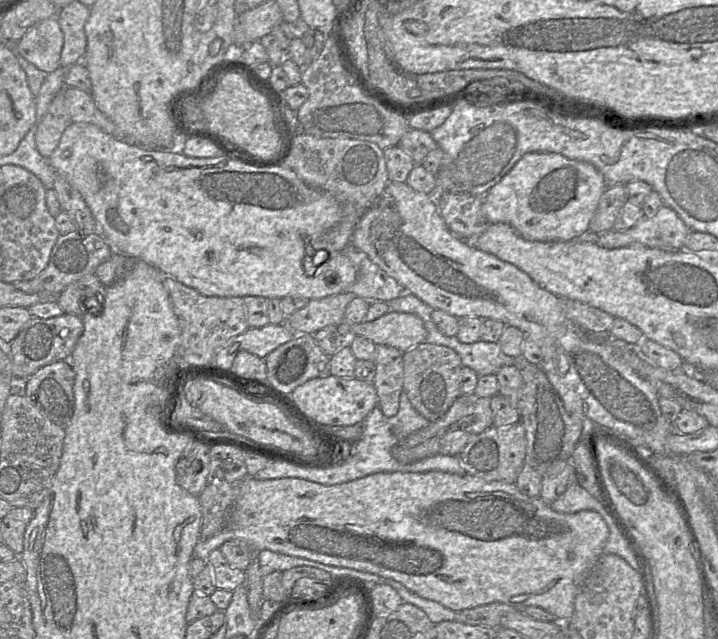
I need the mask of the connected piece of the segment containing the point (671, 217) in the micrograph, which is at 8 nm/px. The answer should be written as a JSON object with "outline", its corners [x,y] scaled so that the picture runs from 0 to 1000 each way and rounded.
{"outline":[[[926,319],[909,340],[896,340],[884,354],[869,362],[840,365],[830,380],[845,390],[866,388],[876,383],[896,383],[926,393],[953,390],[964,360],[944,335]]]}

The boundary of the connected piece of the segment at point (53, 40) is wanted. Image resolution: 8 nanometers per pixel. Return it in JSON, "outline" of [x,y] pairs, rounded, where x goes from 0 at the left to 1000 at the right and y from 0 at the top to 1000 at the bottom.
{"outline":[[[78,23],[46,39],[22,67],[22,78],[53,108],[71,114],[85,103],[88,66]]]}

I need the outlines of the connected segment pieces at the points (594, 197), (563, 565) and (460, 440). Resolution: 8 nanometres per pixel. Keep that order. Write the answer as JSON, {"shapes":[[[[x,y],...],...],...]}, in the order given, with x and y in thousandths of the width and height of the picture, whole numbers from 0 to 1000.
{"shapes":[[[[738,238],[671,308],[671,333],[682,351],[703,349],[726,371],[740,377],[802,377],[815,366],[845,296],[838,271],[825,257],[792,249],[772,238]]],[[[617,737],[528,739],[467,759],[450,759],[418,748],[358,751],[352,745],[344,745],[333,753],[336,753],[336,764],[320,798],[316,826],[322,833],[322,844],[338,845],[350,859],[376,861],[454,884],[489,889],[547,906],[578,930],[610,942],[631,956],[698,942],[717,953],[748,948],[772,962],[779,973],[791,973],[799,962],[799,937],[815,905],[840,869],[841,853],[848,837],[843,815],[829,800],[774,801],[752,778],[738,778],[723,768],[717,756],[677,753],[653,742],[638,743]]],[[[663,617],[642,618],[614,654],[556,690],[546,701],[545,709],[553,721],[561,726],[611,710],[639,714],[659,684],[684,667],[687,667],[684,623],[667,621]]]]}

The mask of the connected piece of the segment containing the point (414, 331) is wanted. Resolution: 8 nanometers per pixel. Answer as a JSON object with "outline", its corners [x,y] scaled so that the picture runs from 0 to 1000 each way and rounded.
{"outline":[[[542,487],[517,504],[483,507],[483,521],[508,527],[524,540],[539,540],[560,551],[592,535],[595,518],[578,491]]]}

